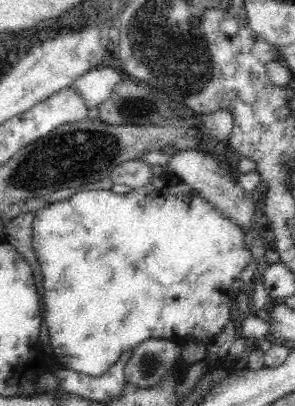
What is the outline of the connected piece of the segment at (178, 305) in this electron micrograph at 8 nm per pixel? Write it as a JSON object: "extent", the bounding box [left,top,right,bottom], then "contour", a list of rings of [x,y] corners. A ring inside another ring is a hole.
{"extent":[32,173,251,378],"contour":[[[172,173],[153,178],[145,187],[133,188],[129,193],[117,194],[112,189],[88,190],[81,189],[62,201],[36,211],[32,223],[33,250],[43,271],[44,281],[44,317],[48,325],[52,362],[59,364],[61,369],[85,374],[91,378],[102,376],[121,357],[124,351],[135,348],[148,339],[175,341],[197,337],[209,344],[225,323],[229,321],[229,303],[233,298],[233,284],[243,267],[251,261],[251,252],[245,246],[244,232],[231,220],[223,217],[215,210],[213,204],[195,193],[193,188],[178,180]]]}

